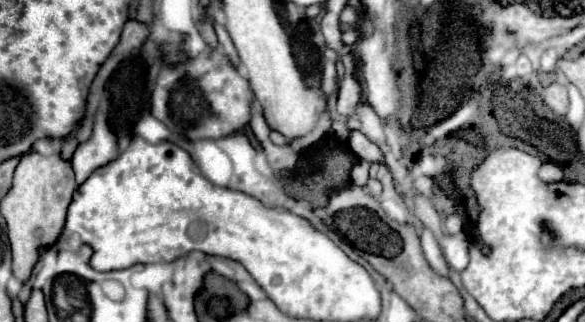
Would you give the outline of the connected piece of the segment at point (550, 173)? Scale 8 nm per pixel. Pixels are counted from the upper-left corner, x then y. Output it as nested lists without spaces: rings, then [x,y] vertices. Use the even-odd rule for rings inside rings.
[[[543,163],[541,169],[539,169],[539,177],[545,183],[559,183],[559,181],[563,181],[563,171],[555,163]]]

